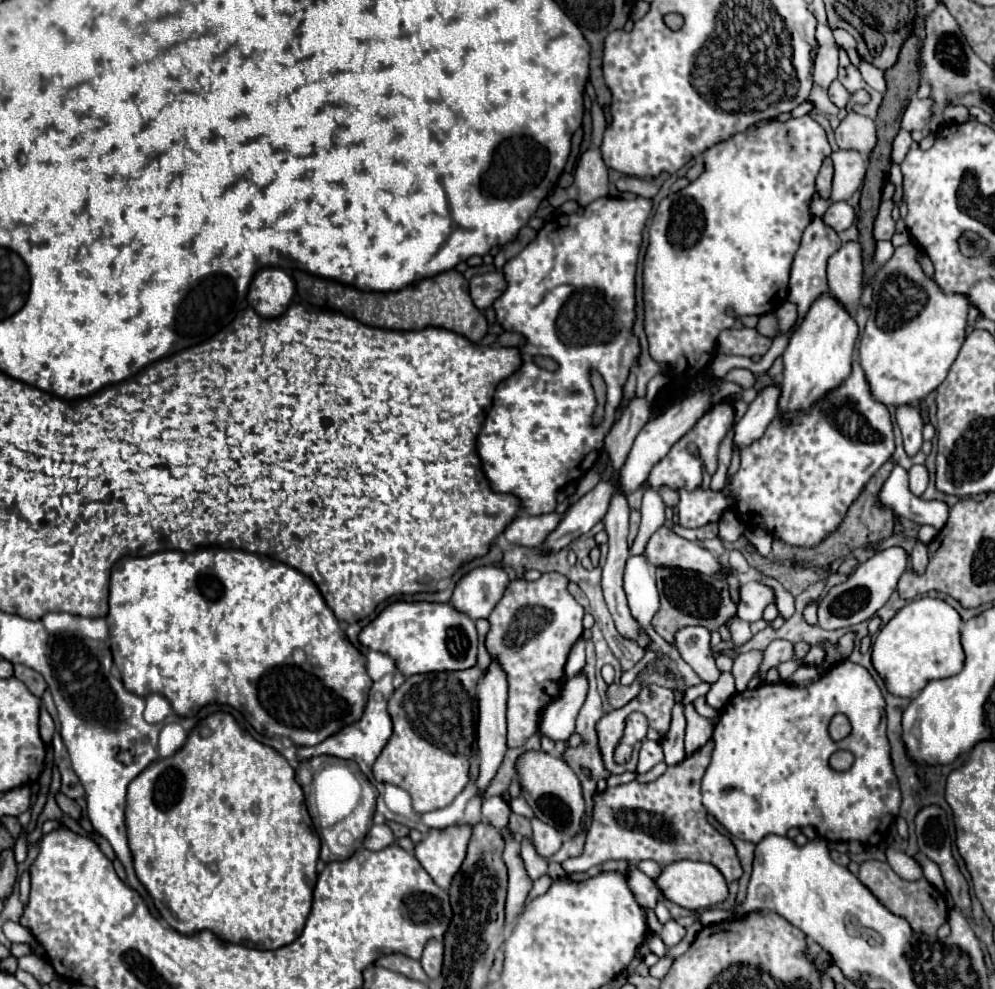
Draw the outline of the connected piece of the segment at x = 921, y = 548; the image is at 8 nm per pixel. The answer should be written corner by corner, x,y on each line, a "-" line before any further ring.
915,541
915,547
911,551
911,565
917,573
923,573
927,567
927,545
923,541

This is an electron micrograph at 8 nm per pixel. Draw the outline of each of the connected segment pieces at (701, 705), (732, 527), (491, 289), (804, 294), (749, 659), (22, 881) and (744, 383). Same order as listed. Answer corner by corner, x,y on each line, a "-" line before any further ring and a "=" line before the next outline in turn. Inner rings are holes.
699,697
695,701
693,701
693,705
696,711
703,717
707,717
707,719
711,719
713,723
718,723
720,719
720,712
713,711
712,707
707,705
704,697
=
733,509
725,511
723,517
721,517
721,521
719,521
719,537
721,537
723,541
733,543
733,541
737,541
739,537
743,537
743,531
745,531
745,527
743,527
741,519
737,517
737,513
735,513
=
485,273
485,275
477,275
471,279
471,299
475,303
477,309
487,309
493,305
493,301
505,291
505,279
503,275
497,273
=
815,217
809,227
805,229
803,233
803,239
801,239
801,247
799,251
795,253
795,259
793,259
793,265
791,265
791,279
789,279
789,301
791,303
797,303
799,307
799,317
803,317
803,313
807,311
809,307
809,301
817,299
821,293
827,293
829,291
829,285
827,285
827,259
841,247
841,241
837,237
837,233
827,227
821,217
=
749,651
747,655
739,655
735,659
735,665
733,665
733,677
735,677
735,687
737,691
745,691
747,689
747,683
749,679
757,673
759,669
759,653
757,651
=
25,871
21,877
19,877
19,899
23,903
23,907
27,907
27,895
29,895
31,887
29,871
=
731,369
727,375
725,375
725,379
729,379
729,381
733,381
733,383
737,383
737,385
741,385
741,387
753,387
755,385
755,379
753,379
753,373
751,371
747,371
747,369

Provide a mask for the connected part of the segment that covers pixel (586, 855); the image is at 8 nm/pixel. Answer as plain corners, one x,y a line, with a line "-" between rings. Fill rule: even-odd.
713,741
703,749
685,757
683,763
667,767
667,771
651,783
623,783
595,791
593,795
593,817
587,829
583,853
575,859
563,861
567,873
587,871
609,859
643,861
653,859
661,865
671,865
681,859
713,863
725,879
737,881
743,875
741,861
729,837
721,835
707,823
707,811
701,803
701,777
711,761

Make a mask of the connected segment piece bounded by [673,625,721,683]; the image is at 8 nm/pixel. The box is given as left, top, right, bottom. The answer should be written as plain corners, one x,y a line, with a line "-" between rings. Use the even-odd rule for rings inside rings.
683,627
675,633
675,643
681,657
693,667
701,681
715,683
721,671
715,667
715,657
711,651
711,633
705,627

